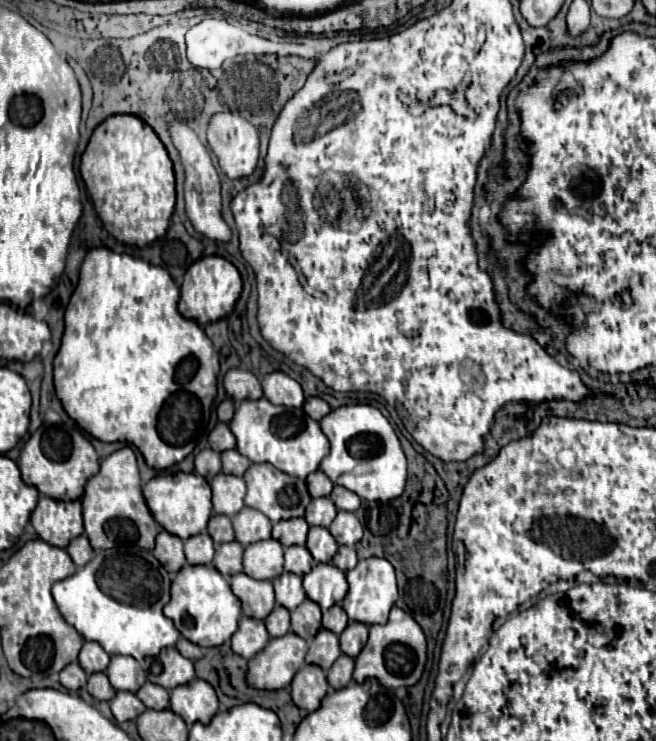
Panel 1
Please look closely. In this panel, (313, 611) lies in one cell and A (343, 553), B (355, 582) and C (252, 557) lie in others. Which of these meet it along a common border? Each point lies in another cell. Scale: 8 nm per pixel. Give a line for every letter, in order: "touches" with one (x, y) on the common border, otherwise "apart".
A: apart
B: apart
C: apart

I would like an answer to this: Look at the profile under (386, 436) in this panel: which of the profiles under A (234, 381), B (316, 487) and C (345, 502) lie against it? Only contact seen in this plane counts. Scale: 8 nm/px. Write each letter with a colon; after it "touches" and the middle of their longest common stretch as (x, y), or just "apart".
A: apart
B: touches (327, 476)
C: touches (350, 490)

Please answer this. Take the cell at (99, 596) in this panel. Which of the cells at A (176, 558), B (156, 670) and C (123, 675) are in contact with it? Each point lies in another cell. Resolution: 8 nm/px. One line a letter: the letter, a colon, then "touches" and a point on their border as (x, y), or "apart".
A: touches (161, 563)
B: touches (158, 652)
C: touches (128, 655)

